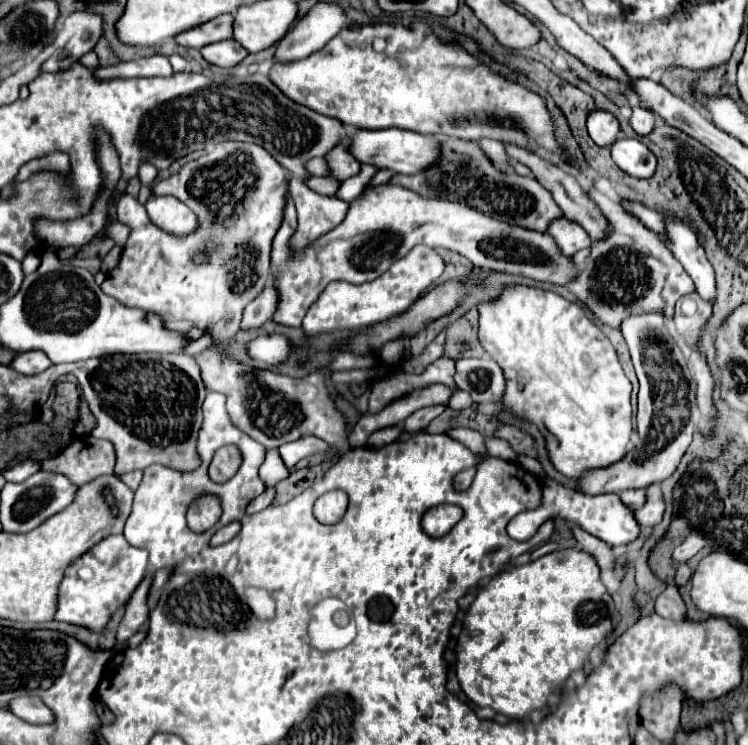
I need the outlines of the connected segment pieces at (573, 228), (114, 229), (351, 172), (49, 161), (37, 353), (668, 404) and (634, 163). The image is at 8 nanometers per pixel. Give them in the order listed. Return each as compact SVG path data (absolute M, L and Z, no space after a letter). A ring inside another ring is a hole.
M567 218L553 220L547 228L547 234L555 240L557 248L565 256L573 256L575 252L591 246L591 238L589 238L589 234L585 234L583 226L573 220L567 220Z
M115 222L115 224L111 224L111 226L107 228L107 236L113 238L115 244L125 244L125 240L127 240L127 236L129 236L129 228L123 226L123 224L119 224L119 222Z
M337 144L337 146L325 156L327 166L329 166L329 174L327 174L327 176L333 178L333 180L337 180L337 182L345 182L347 178L357 176L359 170L361 170L361 166L357 164L357 160L355 160L351 154L347 154L345 148L347 148L347 146L339 146L339 144Z
M53 152L47 156L31 160L29 164L25 164L25 166L19 170L19 174L17 174L17 182L29 179L31 175L40 170L48 170L55 172L55 174L67 176L69 169L69 156L64 152Z
M29 350L29 352L21 352L17 354L17 358L11 362L11 368L15 368L21 374L33 376L33 374L41 374L43 370L47 370L51 366L49 358L45 358L45 354L41 354L41 350Z
M661 314L631 316L621 326L621 332L641 384L637 408L637 434L641 434L641 440L625 454L625 458L621 458L621 462L581 474L579 488L585 494L609 494L629 488L637 490L641 486L651 486L653 482L663 482L675 472L695 432L695 382L689 376L683 352L665 328L665 318Z
M619 138L611 146L611 156L613 156L613 162L621 170L625 170L627 174L635 178L653 176L655 166L657 166L655 154L645 144L641 144L639 140L631 140L631 138Z

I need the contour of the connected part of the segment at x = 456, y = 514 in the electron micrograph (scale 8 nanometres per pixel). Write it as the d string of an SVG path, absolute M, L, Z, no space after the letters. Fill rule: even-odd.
M441 504L441 506L433 506L425 512L421 526L429 536L439 538L439 536L445 536L459 522L461 516L463 516L463 510L459 506Z

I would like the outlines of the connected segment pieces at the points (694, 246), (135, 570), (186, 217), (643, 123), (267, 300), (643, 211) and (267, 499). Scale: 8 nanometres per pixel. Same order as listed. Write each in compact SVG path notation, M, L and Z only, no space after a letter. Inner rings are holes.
M663 212L661 216L665 218L665 226L669 226L669 250L693 278L695 290L701 294L701 298L715 302L715 272L705 256L705 250L697 242L695 232L683 224L681 218L673 218L673 214Z
M123 534L109 536L85 552L67 568L59 586L59 606L55 620L81 624L91 630L103 630L111 614L129 600L147 572L147 550L131 546Z
M151 194L145 202L147 214L159 228L171 234L193 234L197 230L197 216L173 196Z
M633 108L633 116L631 116L631 126L637 134L647 136L653 132L655 128L655 114L645 110L645 108Z
M265 286L265 290L245 308L241 328L243 330L245 328L259 328L267 320L271 320L277 310L279 300L281 300L281 296L273 290L273 286Z
M633 202L627 210L629 210L631 214L635 214L649 230L653 230L653 232L657 232L657 234L663 234L663 232L665 232L663 220L661 220L661 216L659 216L655 210L651 210L651 208L647 208L647 206L639 204L639 202Z
M265 490L261 496L257 496L255 500L249 502L247 514L257 514L257 512L261 512L263 508L267 508L267 506L273 502L273 496L275 496L275 490Z

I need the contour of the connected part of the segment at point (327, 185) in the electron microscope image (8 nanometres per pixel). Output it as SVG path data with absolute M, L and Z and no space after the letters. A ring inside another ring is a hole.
M310 176L306 180L306 185L311 190L317 190L319 194L325 194L325 196L333 196L333 194L337 192L337 188L339 188L339 184L337 184L337 182L333 182L333 180L325 178L325 176Z

